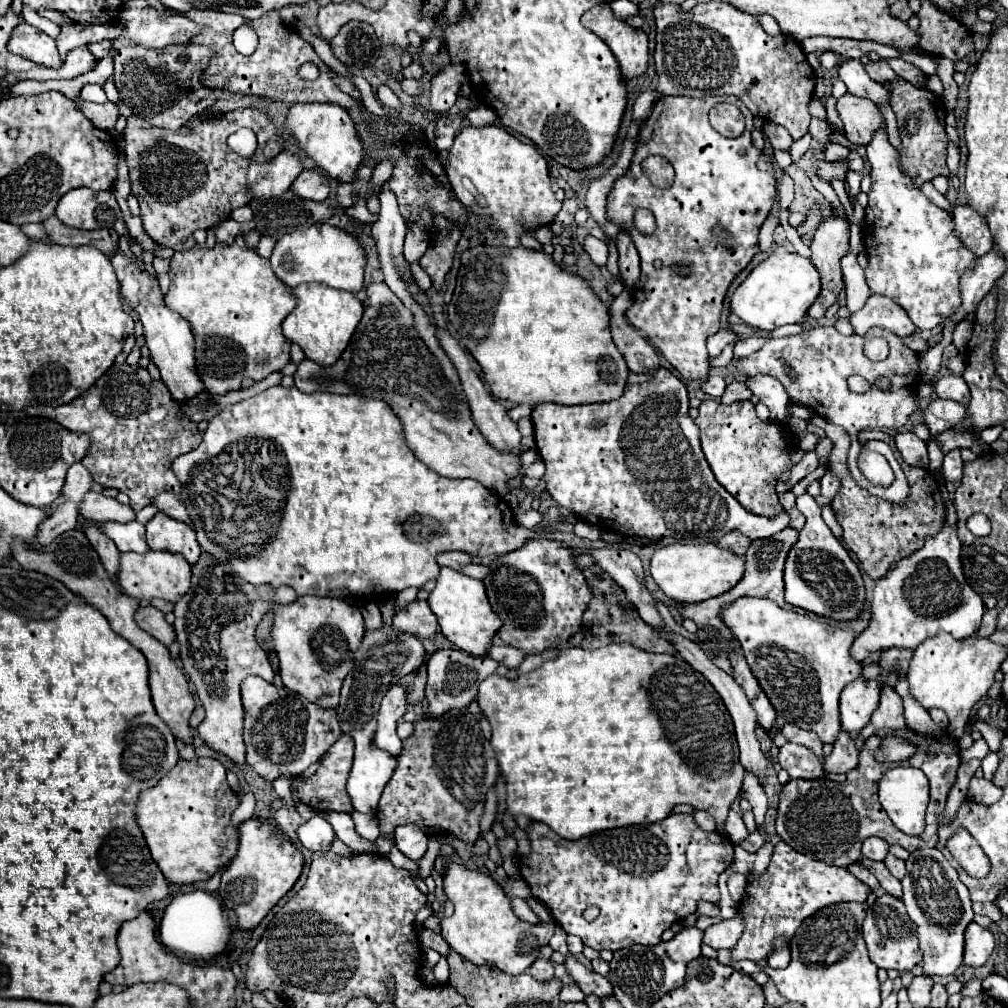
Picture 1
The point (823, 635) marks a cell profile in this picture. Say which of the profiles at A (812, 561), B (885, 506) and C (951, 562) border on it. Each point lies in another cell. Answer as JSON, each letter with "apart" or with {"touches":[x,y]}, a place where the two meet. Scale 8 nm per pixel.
{"A":{"touches":[826,618]},"B":"apart","C":{"touches":[851,655]}}

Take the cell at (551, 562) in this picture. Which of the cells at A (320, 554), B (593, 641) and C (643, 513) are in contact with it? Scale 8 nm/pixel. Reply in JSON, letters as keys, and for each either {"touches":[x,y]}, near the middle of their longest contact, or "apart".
{"A":{"touches":[518,548]},"B":{"touches":[590,600]},"C":"apart"}

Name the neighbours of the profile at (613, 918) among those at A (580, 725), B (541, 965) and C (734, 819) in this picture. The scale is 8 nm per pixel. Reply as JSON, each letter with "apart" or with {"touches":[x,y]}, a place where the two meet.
{"A":{"touches":[597,831]},"B":"apart","C":{"touches":[729,838]}}

